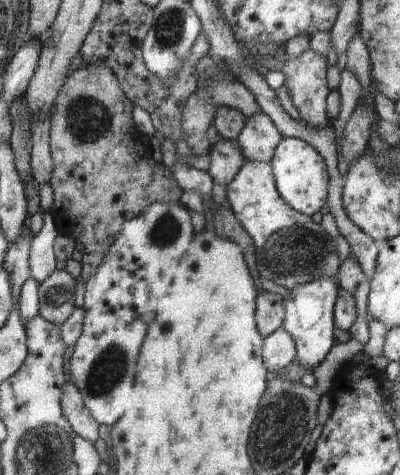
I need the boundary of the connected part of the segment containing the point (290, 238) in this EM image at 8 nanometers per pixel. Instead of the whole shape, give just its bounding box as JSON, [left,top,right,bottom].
[226,160,342,290]

